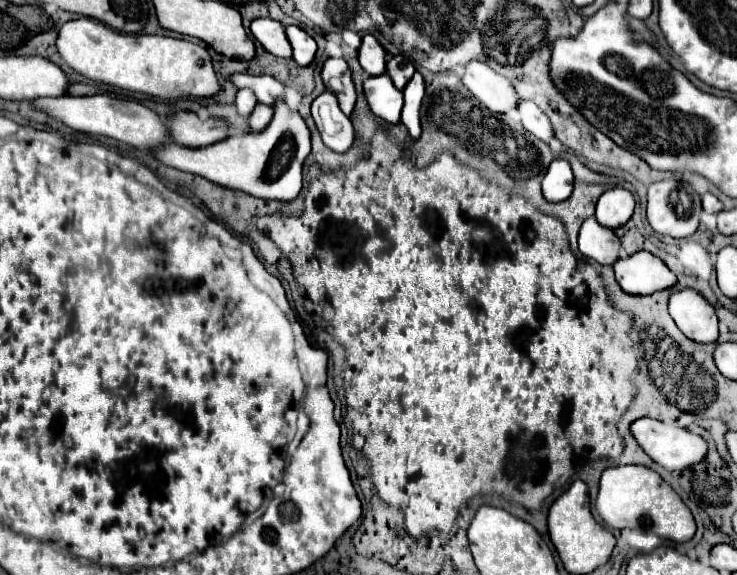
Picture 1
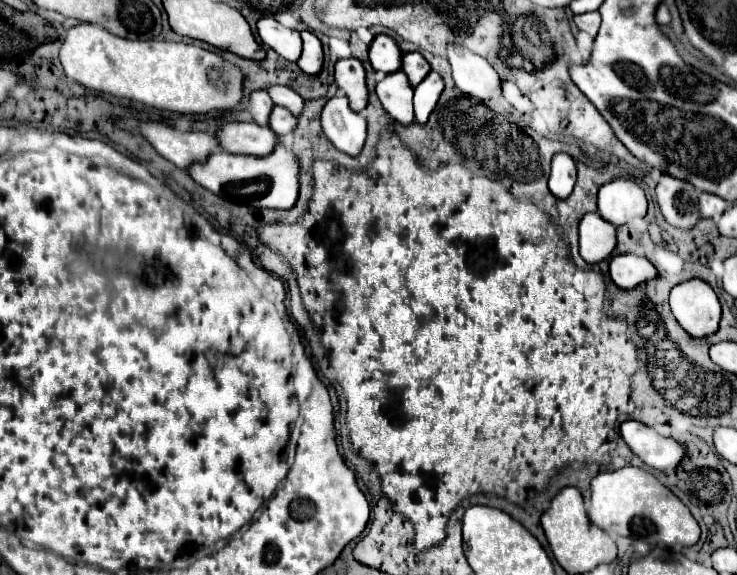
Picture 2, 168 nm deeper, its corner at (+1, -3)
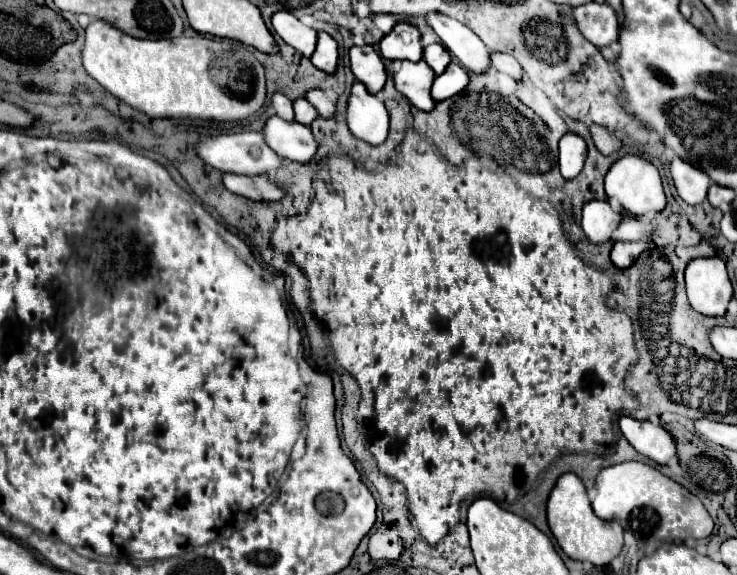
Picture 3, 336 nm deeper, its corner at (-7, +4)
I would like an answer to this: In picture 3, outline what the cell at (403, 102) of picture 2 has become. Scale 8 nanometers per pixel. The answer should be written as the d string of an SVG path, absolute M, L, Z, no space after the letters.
M422 59L418 63L402 61L400 71L394 75L396 89L410 99L410 103L422 111L432 111L436 101L430 95L430 87L434 81L434 71Z

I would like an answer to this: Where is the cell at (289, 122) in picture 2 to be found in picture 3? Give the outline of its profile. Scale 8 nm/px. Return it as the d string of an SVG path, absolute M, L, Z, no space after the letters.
M296 99L294 113L296 113L296 121L304 125L310 125L318 117L318 111L312 109L312 103L308 103L308 99Z

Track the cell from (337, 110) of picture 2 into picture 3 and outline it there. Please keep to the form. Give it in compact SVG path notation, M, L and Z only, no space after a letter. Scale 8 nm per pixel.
M356 81L352 87L346 119L354 137L370 145L380 145L388 137L390 115L386 111L386 105L360 81Z

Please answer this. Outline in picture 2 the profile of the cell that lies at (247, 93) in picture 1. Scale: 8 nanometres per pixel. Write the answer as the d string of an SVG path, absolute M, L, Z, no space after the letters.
M254 90L250 92L248 98L248 112L252 114L252 120L260 126L268 126L268 116L272 110L274 102L270 100L270 96L266 94L266 90Z

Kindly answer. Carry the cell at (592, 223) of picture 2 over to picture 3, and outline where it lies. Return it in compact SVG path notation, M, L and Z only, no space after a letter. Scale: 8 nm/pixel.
M592 199L582 209L582 229L592 243L610 241L618 223L620 213L616 213L608 201Z

